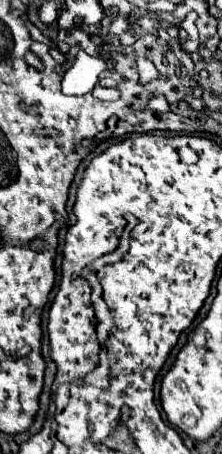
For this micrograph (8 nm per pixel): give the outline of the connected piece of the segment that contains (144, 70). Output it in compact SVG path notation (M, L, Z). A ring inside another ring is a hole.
M136 58L136 64L138 64L138 72L140 72L142 82L148 82L148 80L160 75L154 64L152 64L152 60L148 60L148 58Z

